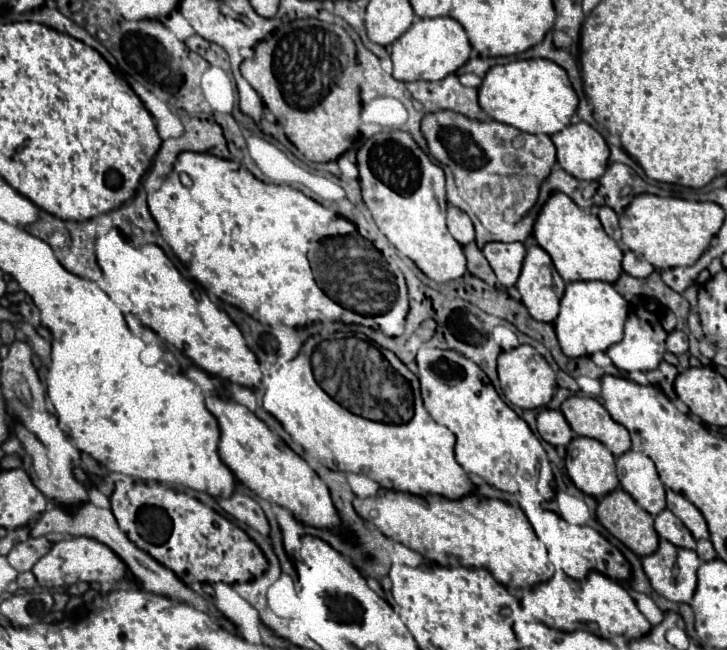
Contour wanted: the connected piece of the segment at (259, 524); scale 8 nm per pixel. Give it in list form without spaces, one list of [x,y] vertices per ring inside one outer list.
[[[232,494],[230,498],[224,498],[224,500],[218,500],[218,506],[230,514],[234,520],[238,522],[244,522],[248,524],[250,528],[254,528],[264,536],[269,536],[270,525],[262,508],[250,498],[250,496],[244,496],[244,494]]]

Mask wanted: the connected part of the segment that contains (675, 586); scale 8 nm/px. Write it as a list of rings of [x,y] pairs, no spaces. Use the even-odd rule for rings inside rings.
[[[660,540],[654,554],[642,558],[644,572],[652,588],[672,602],[690,602],[698,586],[700,558],[694,550],[676,548]]]

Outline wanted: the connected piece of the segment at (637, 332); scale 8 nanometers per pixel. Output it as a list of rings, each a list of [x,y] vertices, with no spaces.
[[[632,306],[632,312],[624,326],[624,338],[618,344],[610,346],[606,354],[610,356],[612,364],[622,372],[650,372],[662,362],[662,356],[666,352],[666,336],[668,334],[660,324],[658,312],[648,312],[644,306]]]

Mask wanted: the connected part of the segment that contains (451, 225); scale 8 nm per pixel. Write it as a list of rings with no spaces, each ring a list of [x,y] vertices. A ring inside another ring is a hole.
[[[448,206],[448,230],[450,230],[450,234],[462,246],[474,242],[474,226],[472,226],[472,220],[468,218],[466,212],[462,212],[456,206]]]

